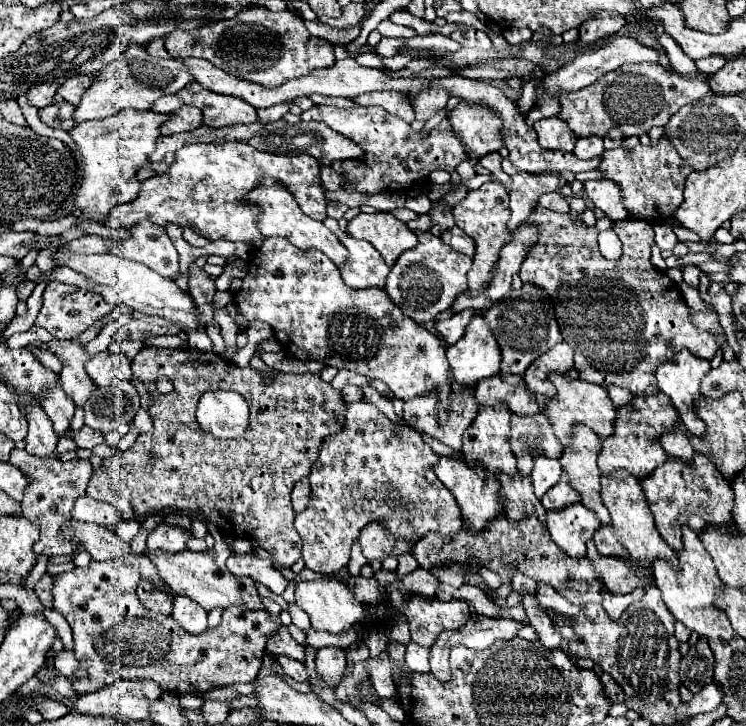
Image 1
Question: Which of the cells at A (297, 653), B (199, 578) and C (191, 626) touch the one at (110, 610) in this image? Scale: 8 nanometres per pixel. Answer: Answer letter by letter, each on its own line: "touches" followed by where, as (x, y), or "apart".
A: touches (271, 636)
B: touches (244, 607)
C: touches (185, 628)

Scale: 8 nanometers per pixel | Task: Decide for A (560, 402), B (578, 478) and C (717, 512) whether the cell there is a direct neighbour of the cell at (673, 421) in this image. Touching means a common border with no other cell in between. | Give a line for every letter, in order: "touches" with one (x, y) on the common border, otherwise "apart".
A: touches (613, 427)
B: touches (597, 459)
C: touches (656, 468)

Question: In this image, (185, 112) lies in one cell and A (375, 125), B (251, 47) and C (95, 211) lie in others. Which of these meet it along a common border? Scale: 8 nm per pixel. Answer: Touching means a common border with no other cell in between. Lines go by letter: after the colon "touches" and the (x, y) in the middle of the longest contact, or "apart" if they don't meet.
A: apart
B: apart
C: touches (163, 123)

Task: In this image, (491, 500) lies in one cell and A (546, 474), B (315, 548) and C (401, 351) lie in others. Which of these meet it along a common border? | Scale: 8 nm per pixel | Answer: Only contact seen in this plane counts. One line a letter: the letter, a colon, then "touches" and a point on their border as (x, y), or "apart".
A: apart
B: touches (437, 476)
C: apart

